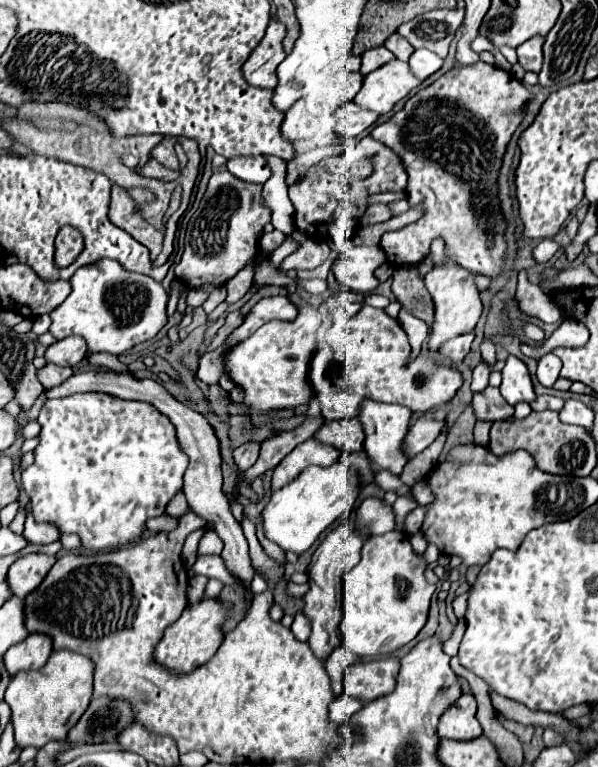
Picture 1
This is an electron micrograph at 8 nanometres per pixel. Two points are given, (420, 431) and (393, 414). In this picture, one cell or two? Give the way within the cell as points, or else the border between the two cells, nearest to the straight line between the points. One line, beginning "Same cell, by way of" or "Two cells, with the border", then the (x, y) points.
Two cells, with the border (410, 459), (409, 457), (405, 456), (404, 450), (402, 449), (402, 441), (404, 440), (405, 434), (407, 433), (408, 427), (411, 425)

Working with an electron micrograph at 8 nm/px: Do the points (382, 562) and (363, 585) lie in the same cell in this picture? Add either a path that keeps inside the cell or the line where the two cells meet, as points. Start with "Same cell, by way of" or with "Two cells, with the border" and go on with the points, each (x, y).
Same cell, by way of (365, 567)

